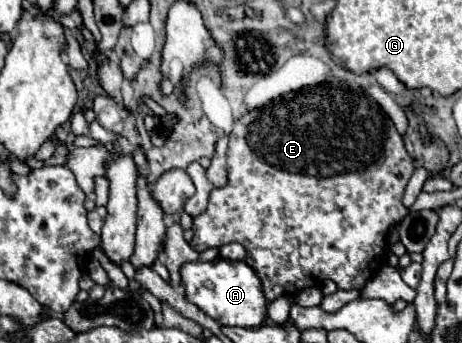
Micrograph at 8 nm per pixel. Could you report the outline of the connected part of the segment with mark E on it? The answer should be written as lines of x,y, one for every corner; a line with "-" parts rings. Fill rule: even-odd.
332,81
332,83
320,83
314,87
300,89
296,93
286,93
284,97
266,103
264,107
252,109
246,115
242,115
232,133
230,133
230,149
228,149
228,185
222,189
214,189
210,193
210,203
204,213
194,217
194,239
190,241
190,247
198,253
210,249
210,247
222,247
226,243
240,243
246,249
246,263
258,273
264,295
268,301
284,295
298,295
300,291
308,287
322,287
324,281
332,279
338,289
360,289
366,285
366,281
382,267
388,263
388,253
390,253
390,241
386,241
390,229
400,223
408,209
402,205
402,193
404,187
414,171
414,159
406,153
404,141
400,133
396,131
394,123
390,117
384,113
384,109
360,87
350,87
344,81
-
304,245
308,247
308,253
304,255

